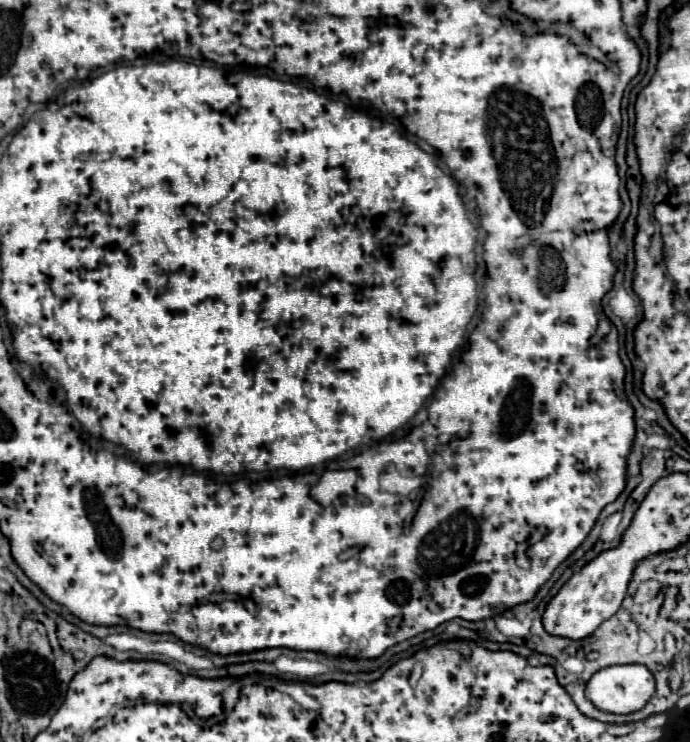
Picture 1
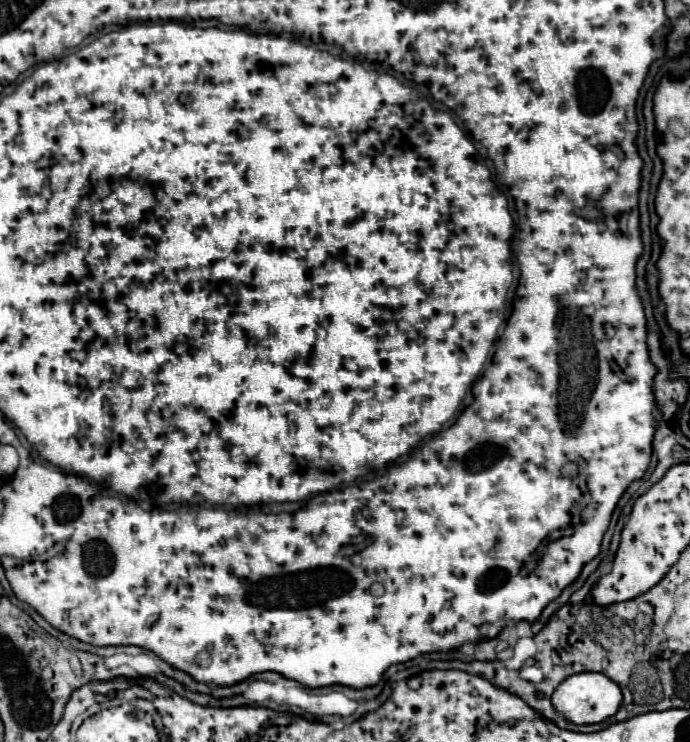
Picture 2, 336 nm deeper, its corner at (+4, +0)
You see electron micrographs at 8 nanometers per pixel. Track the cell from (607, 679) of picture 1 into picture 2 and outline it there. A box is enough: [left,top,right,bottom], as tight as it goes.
[551,672,623,724]

